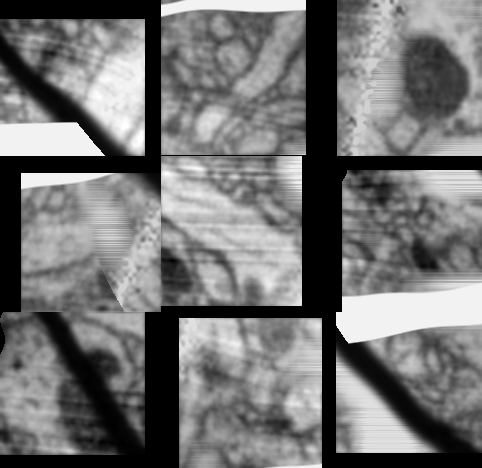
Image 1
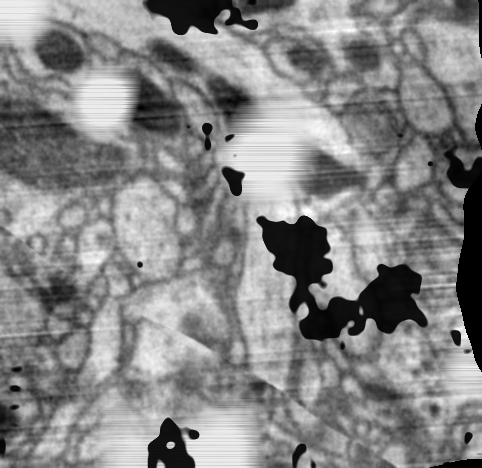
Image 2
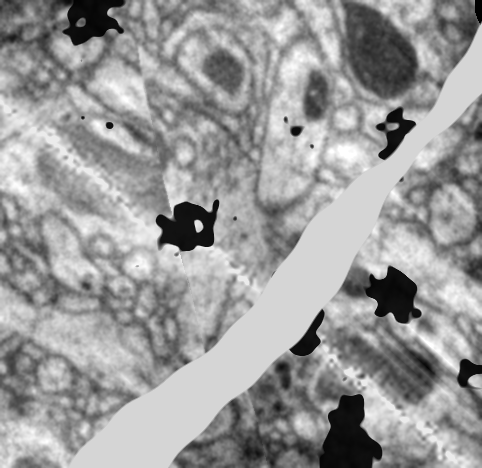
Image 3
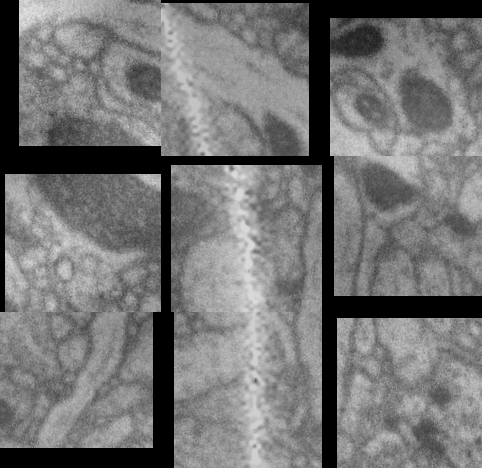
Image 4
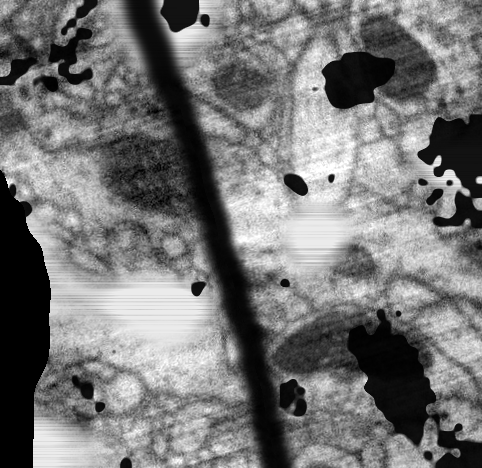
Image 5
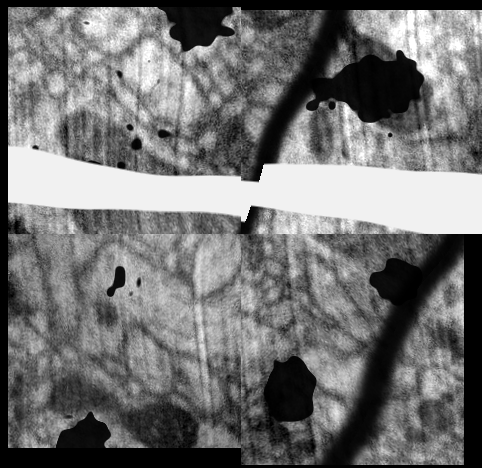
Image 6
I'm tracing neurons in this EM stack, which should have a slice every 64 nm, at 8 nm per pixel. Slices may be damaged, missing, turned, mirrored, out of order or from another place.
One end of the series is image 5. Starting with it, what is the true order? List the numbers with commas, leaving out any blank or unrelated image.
5, 3, 6, 1, 4, 2

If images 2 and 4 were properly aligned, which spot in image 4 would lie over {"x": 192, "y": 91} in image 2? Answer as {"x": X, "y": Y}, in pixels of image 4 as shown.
{"x": 240, "y": 119}

